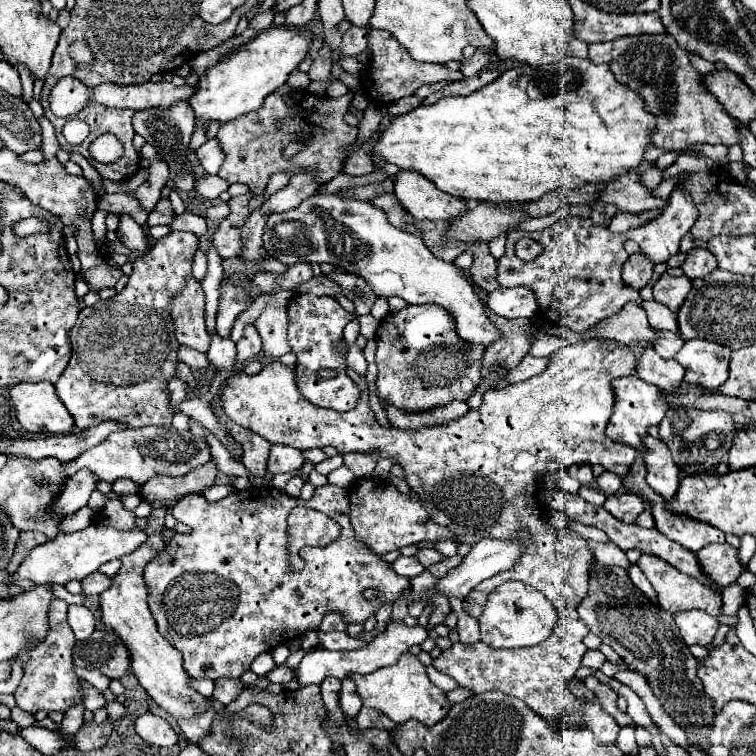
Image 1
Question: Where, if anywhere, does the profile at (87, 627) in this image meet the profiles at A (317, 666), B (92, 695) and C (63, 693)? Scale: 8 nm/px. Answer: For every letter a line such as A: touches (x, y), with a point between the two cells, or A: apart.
A: apart
B: apart
C: touches (69, 624)

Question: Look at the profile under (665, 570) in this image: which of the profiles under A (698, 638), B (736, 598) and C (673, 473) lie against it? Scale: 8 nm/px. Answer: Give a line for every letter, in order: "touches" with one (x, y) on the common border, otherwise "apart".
A: touches (699, 610)
B: touches (722, 602)
C: apart

